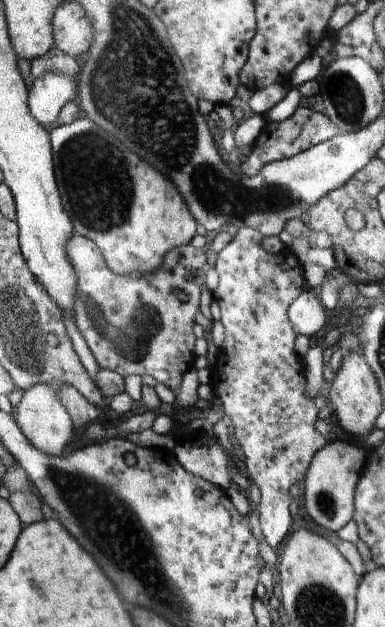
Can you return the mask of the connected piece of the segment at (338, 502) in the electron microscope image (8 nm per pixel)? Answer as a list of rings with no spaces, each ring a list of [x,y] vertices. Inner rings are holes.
[[[334,439],[317,451],[305,475],[305,509],[310,518],[331,531],[338,531],[351,521],[354,514],[354,495],[359,478],[364,472],[366,447]]]

